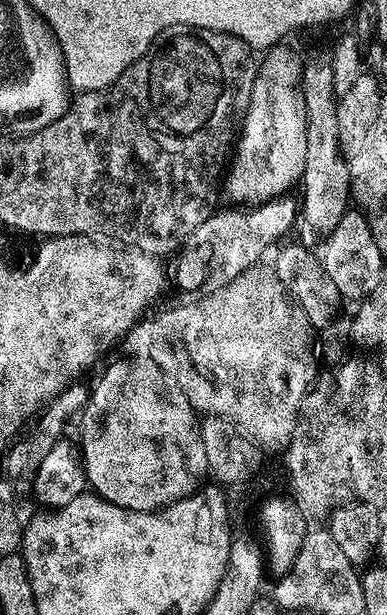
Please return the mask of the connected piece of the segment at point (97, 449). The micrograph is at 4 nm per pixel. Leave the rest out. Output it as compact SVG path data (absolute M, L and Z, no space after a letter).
M126 356L122 360L114 360L106 368L106 373L98 380L98 385L90 388L90 400L86 404L86 409L82 412L80 423L82 423L82 444L80 443L80 451L82 453L82 465L86 471L87 485L92 489L93 495L107 500L112 506L118 506L124 510L132 512L156 512L159 508L171 508L176 502L187 500L189 496L193 496L199 488L203 487L204 481L207 479L210 467L208 466L208 454L204 454L204 438L200 427L199 413L188 402L188 398L180 390L180 386L176 386L176 382L168 374L164 374L164 370L160 370L160 366L156 366L156 362L149 356L144 358L136 358L135 356Z

